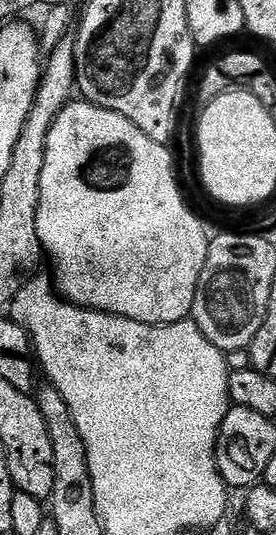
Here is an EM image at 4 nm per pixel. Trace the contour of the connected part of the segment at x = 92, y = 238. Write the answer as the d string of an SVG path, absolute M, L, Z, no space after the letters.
M84 98L74 99L65 105L64 110L55 118L51 132L47 134L47 154L43 162L41 175L41 193L37 207L37 229L44 255L53 263L52 275L55 288L64 299L82 308L95 308L98 312L109 312L113 316L122 316L144 324L174 324L180 320L190 319L199 278L209 253L210 233L205 233L201 220L185 205L181 197L181 188L177 185L177 172L173 169L173 156L166 145L155 142L135 126L123 114L91 104Z

